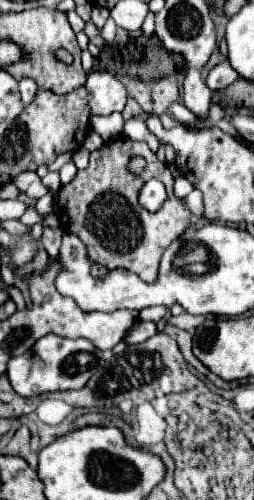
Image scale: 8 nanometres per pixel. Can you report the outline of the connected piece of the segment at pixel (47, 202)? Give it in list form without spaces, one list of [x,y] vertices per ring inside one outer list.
[[[49,191],[45,197],[41,197],[41,199],[37,201],[37,213],[39,213],[39,215],[47,215],[47,213],[53,211],[53,205],[55,205],[55,193]]]

